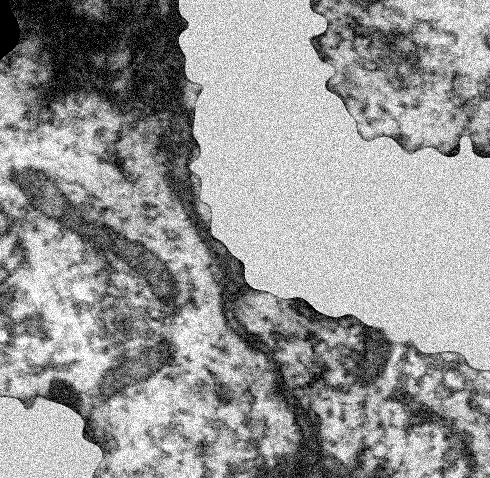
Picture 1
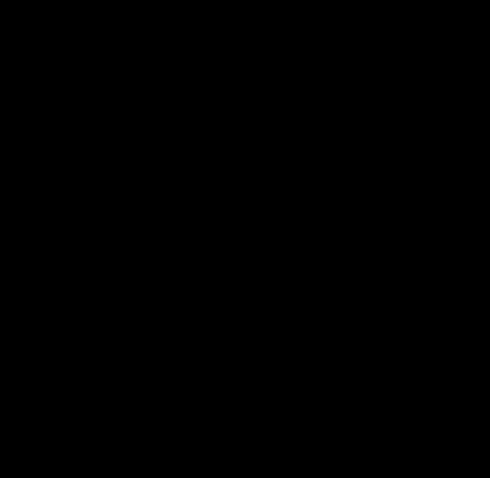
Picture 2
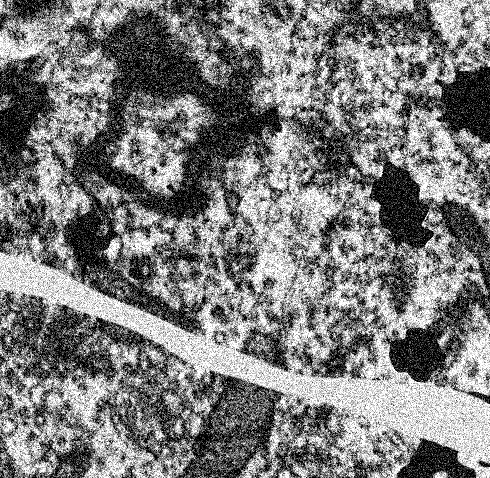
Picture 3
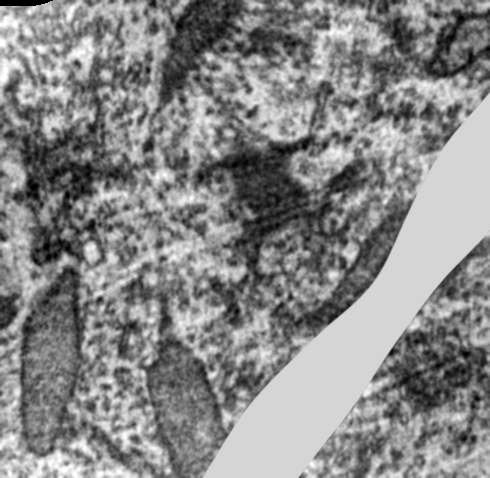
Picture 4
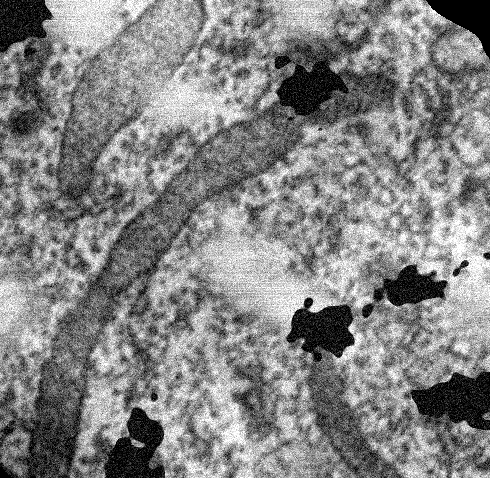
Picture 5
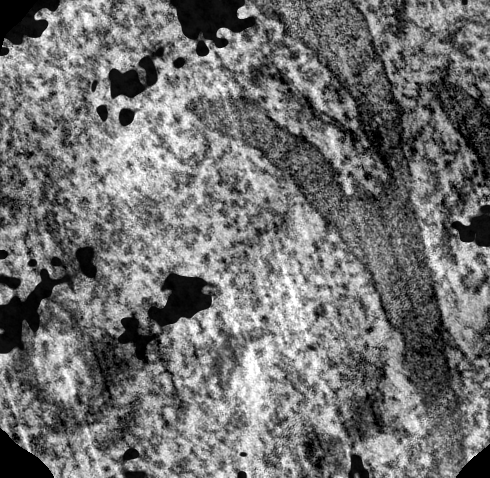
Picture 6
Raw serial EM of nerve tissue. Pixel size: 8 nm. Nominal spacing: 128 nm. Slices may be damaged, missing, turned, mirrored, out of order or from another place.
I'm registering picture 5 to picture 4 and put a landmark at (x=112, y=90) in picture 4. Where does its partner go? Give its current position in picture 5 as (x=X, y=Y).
(x=14, y=335)

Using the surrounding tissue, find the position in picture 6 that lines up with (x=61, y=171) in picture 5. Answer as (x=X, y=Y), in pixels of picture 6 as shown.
(x=390, y=105)

